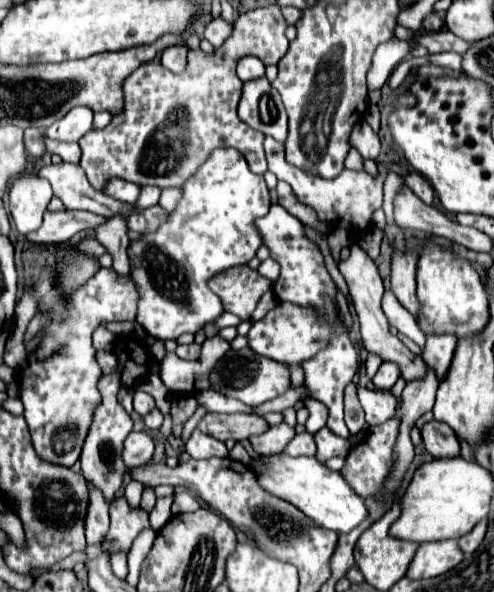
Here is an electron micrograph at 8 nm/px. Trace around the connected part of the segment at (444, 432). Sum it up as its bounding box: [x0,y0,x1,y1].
[422,421,460,457]

